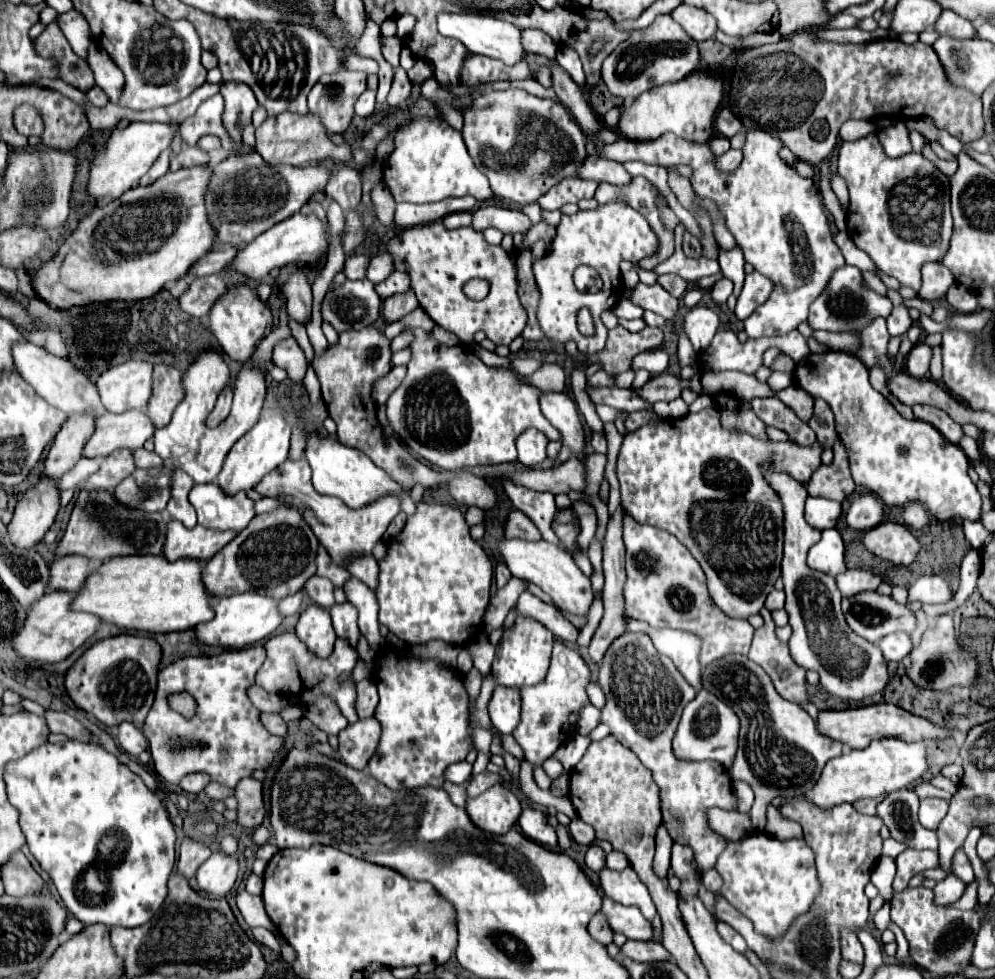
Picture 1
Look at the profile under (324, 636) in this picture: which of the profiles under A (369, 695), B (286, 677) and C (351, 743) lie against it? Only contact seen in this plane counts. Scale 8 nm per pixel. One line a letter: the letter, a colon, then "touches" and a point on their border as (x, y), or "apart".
A: apart
B: touches (311, 650)
C: apart

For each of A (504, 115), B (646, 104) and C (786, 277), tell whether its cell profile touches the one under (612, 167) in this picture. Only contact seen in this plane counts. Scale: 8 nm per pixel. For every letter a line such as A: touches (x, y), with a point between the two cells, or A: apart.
A: touches (581, 165)
B: apart
C: touches (611, 159)

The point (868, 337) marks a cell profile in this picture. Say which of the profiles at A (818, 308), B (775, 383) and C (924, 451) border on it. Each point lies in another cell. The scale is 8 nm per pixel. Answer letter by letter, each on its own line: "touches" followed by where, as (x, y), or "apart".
A: touches (871, 323)
B: apart
C: touches (860, 360)

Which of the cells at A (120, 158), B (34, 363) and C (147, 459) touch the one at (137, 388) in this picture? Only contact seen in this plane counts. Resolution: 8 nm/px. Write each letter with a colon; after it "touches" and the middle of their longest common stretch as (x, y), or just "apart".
A: apart
B: touches (100, 397)
C: apart

